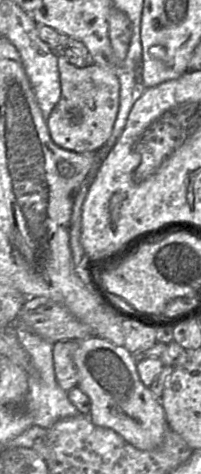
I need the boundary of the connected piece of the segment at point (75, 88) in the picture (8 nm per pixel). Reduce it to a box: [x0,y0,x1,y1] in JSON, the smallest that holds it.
[47,54,120,153]

